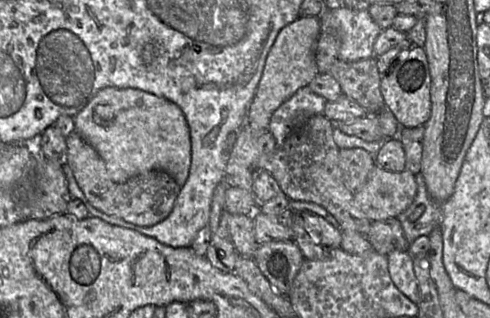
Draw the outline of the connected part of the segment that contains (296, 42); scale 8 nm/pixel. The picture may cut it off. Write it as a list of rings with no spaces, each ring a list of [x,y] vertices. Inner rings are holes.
[[[299,17],[278,34],[247,114],[247,123],[257,132],[268,129],[273,112],[318,75],[316,45],[320,35],[318,17]]]

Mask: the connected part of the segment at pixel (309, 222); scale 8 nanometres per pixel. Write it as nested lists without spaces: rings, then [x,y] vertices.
[[[306,211],[293,212],[293,241],[297,244],[305,260],[318,260],[329,251],[341,248],[342,232],[324,218]]]

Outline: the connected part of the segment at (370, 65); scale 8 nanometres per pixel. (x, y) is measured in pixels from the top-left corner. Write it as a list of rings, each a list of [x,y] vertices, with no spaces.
[[[376,57],[354,62],[339,59],[330,67],[328,74],[339,83],[342,93],[362,106],[368,115],[375,116],[386,108]]]

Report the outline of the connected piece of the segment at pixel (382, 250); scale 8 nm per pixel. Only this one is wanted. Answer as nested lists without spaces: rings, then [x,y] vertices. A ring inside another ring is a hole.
[[[397,218],[374,221],[366,238],[379,254],[388,256],[393,251],[408,251],[410,243]]]

